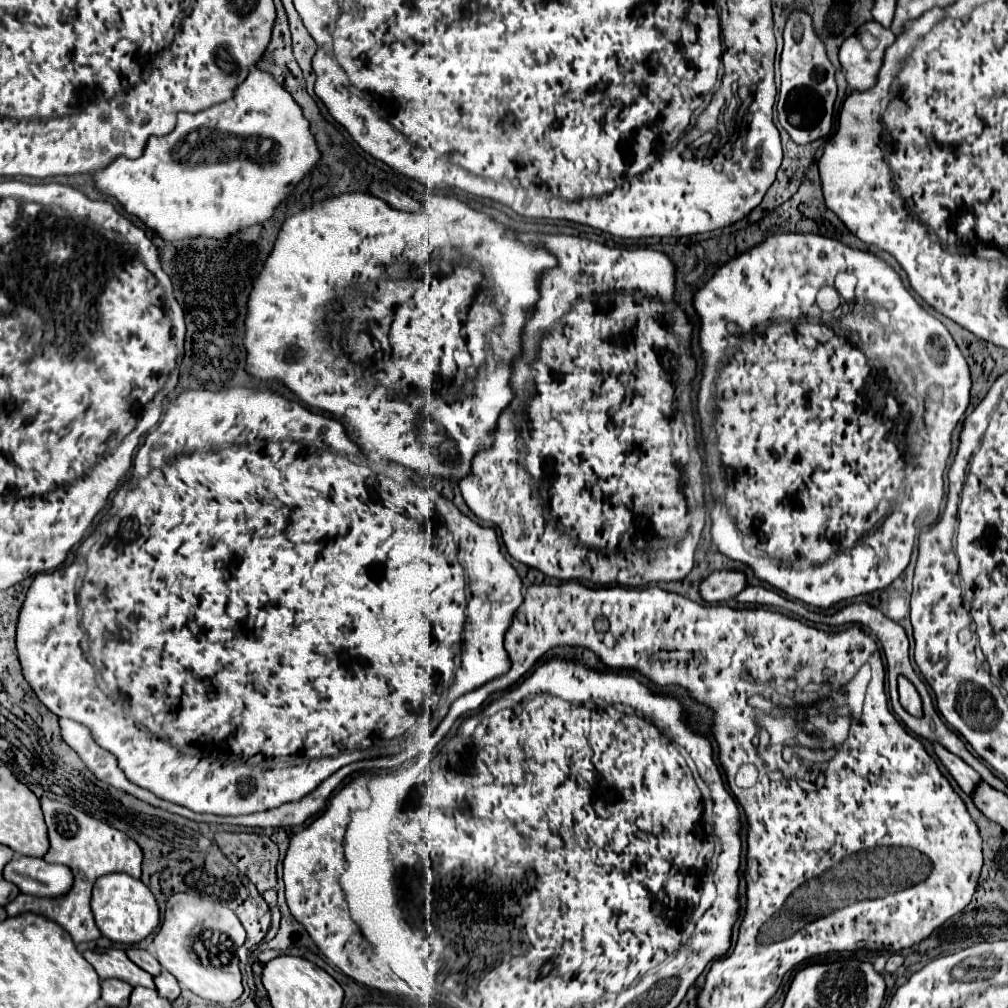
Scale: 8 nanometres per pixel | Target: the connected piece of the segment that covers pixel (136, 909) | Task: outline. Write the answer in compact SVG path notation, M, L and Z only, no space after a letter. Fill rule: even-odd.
M124 873L104 875L94 883L92 891L92 913L98 929L104 937L116 943L136 945L146 939L160 923L160 911L152 891L140 881Z

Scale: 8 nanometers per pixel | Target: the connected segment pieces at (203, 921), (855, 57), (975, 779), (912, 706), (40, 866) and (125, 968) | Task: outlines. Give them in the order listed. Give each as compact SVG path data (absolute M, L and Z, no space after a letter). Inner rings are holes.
M174 893L168 903L166 903L166 915L164 915L164 923L160 927L160 931L154 937L154 949L156 949L156 959L160 961L160 965L170 971L178 983L186 989L190 989L192 993L200 995L202 999L208 999L212 1003L224 1003L230 1005L234 1003L244 987L242 987L242 973L240 973L240 961L234 953L234 943L228 939L228 933L234 933L234 925L240 923L236 917L230 917L234 913L230 913L224 907L224 965L214 967L214 965L206 965L200 961L200 957L194 953L192 949L192 935L196 931L196 927L202 929L214 929L212 925L212 913L218 913L218 905L202 905L202 899L198 895L184 895L184 893ZM210 907L210 909L208 909ZM206 915L206 917L204 917Z
M876 21L868 23L868 31L880 41L874 51L866 51L858 35L848 37L840 47L840 63L844 69L846 81L852 89L858 89L858 91L866 91L876 85L878 71L884 61L884 53L896 41L896 35L890 29L884 29Z
M940 743L934 745L934 751L940 757L940 761L944 763L944 767L950 771L950 775L956 779L956 783L962 787L962 791L968 793L968 795L972 795L976 791L976 787L982 783L982 777L968 763L964 763L958 755L950 753Z
M898 677L898 691L900 691L900 703L902 703L902 707L910 715L922 717L922 699L920 699L916 687L906 677Z
M18 857L4 867L4 879L14 883L22 893L36 897L62 897L72 887L72 871L66 865L52 865L44 859Z
M88 949L84 951L84 957L92 963L100 979L120 979L130 983L132 987L156 987L154 977L140 969L136 963L132 963L122 949Z

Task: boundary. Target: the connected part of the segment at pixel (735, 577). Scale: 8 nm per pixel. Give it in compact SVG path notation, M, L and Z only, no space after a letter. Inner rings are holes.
M714 571L700 585L700 593L708 603L720 603L726 599L734 599L744 587L748 587L746 575L742 571Z

